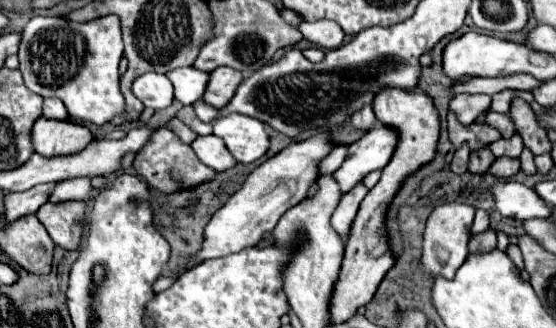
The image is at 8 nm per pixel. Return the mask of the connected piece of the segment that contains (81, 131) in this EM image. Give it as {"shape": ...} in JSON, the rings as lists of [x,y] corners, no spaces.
{"shape":[[[38,117],[32,129],[32,141],[34,141],[36,153],[46,155],[46,157],[78,153],[92,139],[94,137],[86,125],[70,123],[70,121]]]}

